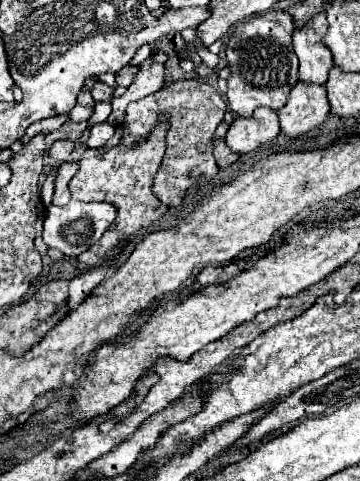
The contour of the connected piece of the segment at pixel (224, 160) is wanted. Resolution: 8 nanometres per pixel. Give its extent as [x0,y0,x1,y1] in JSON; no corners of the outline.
[214,120,238,168]

